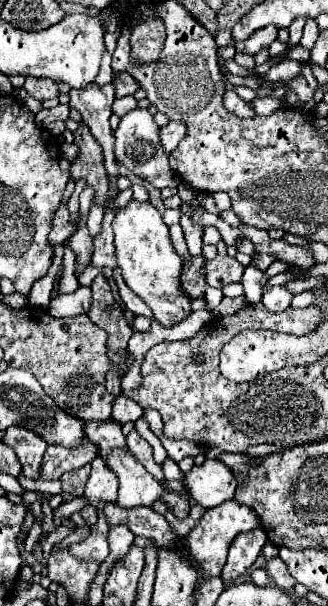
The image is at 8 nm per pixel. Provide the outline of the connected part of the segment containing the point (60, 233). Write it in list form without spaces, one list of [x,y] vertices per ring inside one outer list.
[[[61,203],[55,217],[53,217],[53,231],[49,233],[49,241],[51,245],[63,245],[67,237],[71,237],[73,227],[69,221],[69,211],[67,211],[67,203]]]

